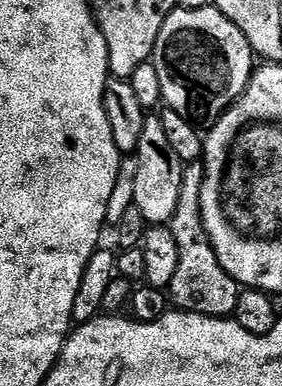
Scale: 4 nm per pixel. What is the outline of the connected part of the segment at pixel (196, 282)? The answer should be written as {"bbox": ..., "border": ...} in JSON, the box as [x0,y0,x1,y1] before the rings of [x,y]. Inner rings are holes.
{"bbox":[166,187,238,317],"border":[[[195,187],[179,189],[176,212],[170,227],[177,246],[177,266],[168,282],[166,296],[177,309],[186,312],[201,312],[207,316],[231,317],[236,311],[238,285],[218,262],[216,251],[204,233],[204,223],[200,220],[200,198]]]}

